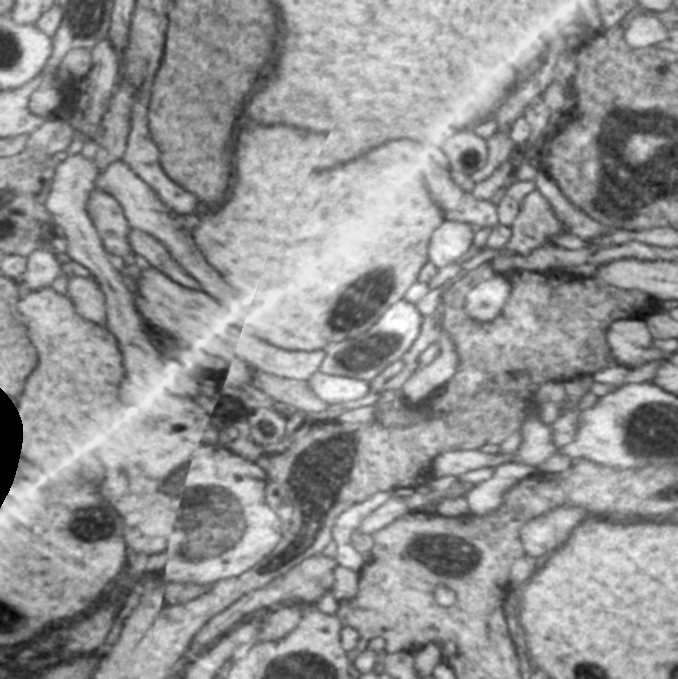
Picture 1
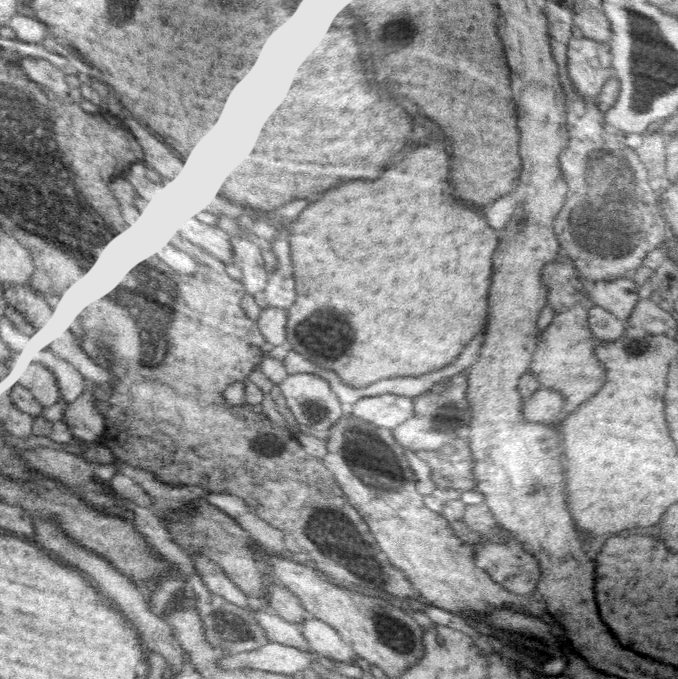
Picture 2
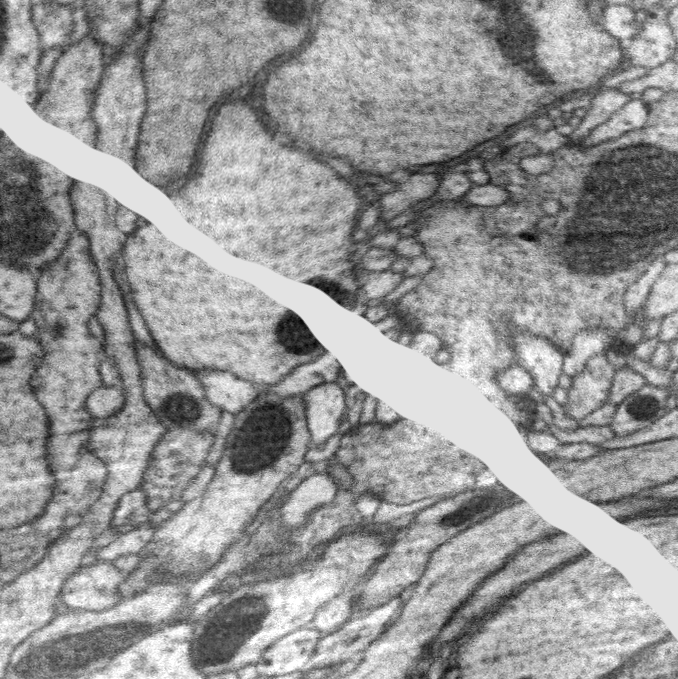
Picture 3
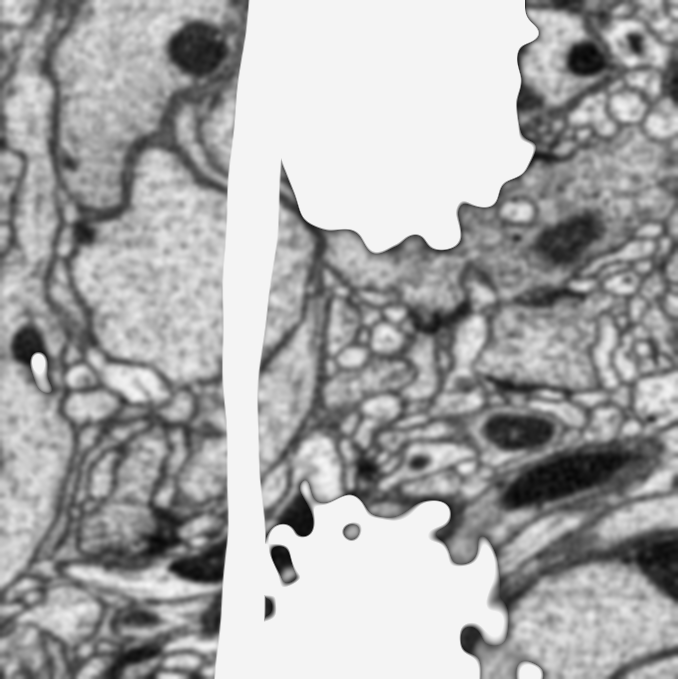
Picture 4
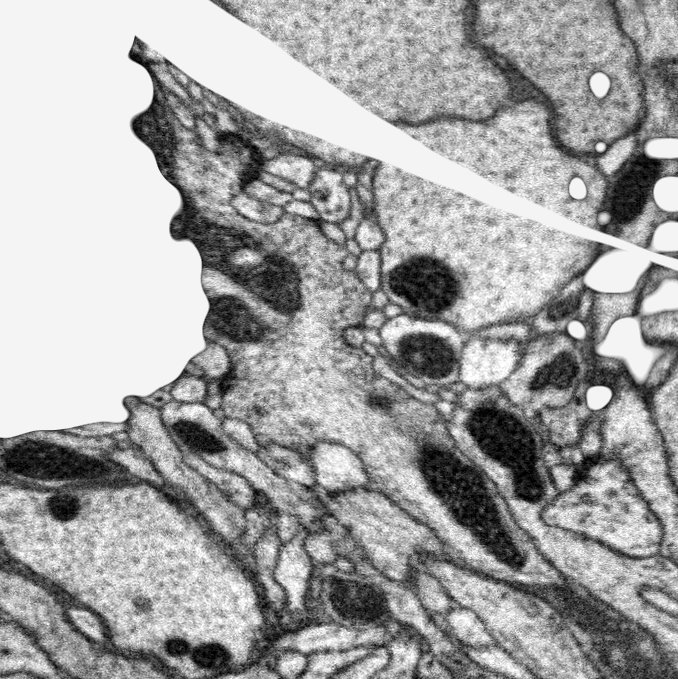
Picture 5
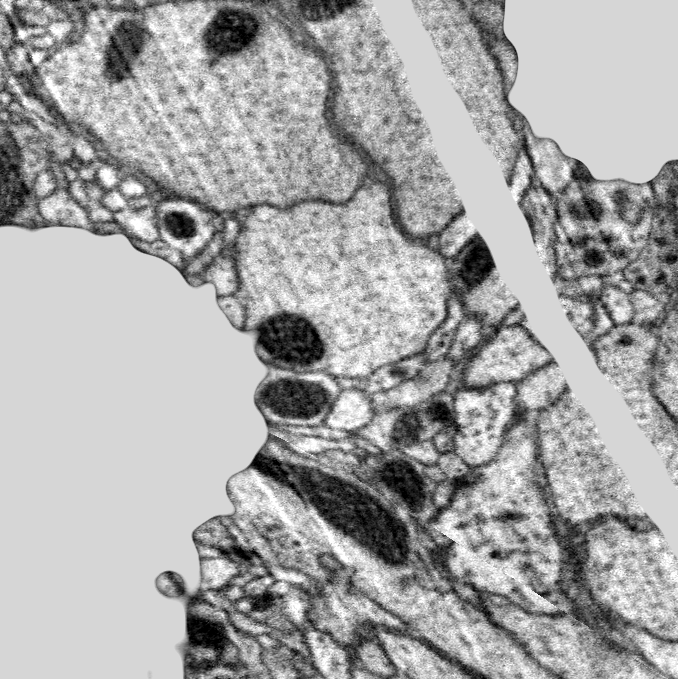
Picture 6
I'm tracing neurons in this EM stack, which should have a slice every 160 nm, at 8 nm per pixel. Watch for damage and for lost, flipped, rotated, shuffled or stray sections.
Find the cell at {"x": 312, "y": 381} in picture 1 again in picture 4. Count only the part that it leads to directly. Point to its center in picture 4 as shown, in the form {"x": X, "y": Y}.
{"x": 138, "y": 385}

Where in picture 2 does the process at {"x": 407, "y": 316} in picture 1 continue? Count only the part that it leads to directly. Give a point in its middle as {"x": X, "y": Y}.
{"x": 313, "y": 405}

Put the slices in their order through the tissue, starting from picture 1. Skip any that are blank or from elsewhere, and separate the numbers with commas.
1, 6, 5, 2, 3, 4

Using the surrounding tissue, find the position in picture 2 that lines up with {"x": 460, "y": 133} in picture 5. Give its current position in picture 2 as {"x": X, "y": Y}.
{"x": 362, "y": 205}

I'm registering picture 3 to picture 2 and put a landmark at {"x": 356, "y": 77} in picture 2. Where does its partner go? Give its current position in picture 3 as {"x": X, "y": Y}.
{"x": 312, "y": 50}

